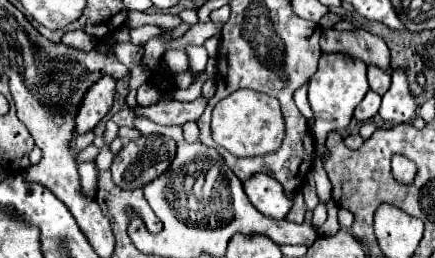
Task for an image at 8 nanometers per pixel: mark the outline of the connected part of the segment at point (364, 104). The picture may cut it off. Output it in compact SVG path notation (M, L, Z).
M369 91L369 93L365 95L365 99L357 105L355 117L357 117L359 121L369 121L369 119L373 119L373 117L377 115L379 105L381 105L381 95L377 95L375 91Z

